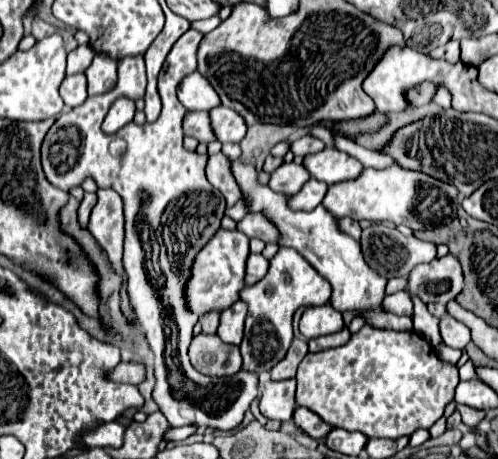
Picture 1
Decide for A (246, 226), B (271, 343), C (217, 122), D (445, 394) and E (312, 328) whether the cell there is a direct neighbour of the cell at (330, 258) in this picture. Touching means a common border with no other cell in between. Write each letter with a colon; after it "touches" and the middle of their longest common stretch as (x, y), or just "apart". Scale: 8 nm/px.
A: touches (269, 221)
B: touches (313, 267)
C: touches (231, 142)
D: touches (388, 329)
E: touches (335, 308)

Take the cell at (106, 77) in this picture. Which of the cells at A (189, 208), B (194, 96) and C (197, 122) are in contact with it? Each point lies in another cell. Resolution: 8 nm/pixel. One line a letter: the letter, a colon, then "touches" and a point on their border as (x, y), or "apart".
A: touches (112, 87)
B: apart
C: apart

